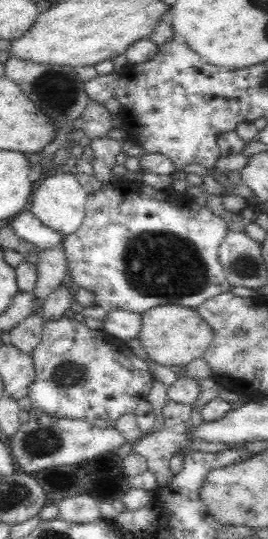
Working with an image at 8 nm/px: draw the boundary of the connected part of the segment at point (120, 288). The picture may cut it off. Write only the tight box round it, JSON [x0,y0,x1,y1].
[62,179,232,314]

